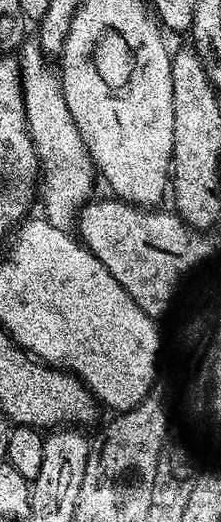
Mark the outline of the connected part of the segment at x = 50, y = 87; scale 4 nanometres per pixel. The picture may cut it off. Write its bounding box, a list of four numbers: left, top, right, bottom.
[18,41,98,229]

